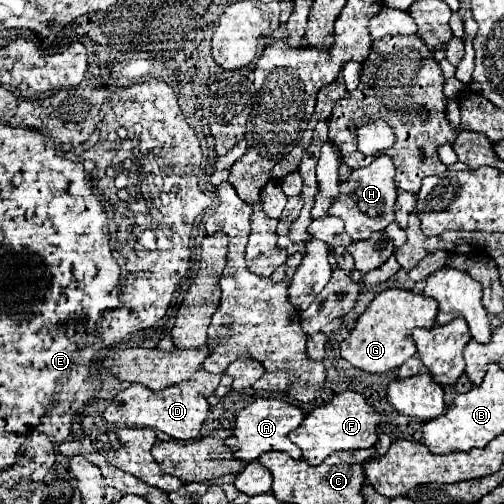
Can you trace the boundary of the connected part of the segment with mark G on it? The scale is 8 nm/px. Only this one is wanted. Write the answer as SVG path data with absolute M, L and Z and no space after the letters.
M388 288L380 292L370 302L370 306L360 314L346 340L340 342L340 354L352 366L364 372L372 374L390 372L416 354L416 344L412 342L412 330L432 328L436 324L436 314L438 314L438 302L434 298L426 298L422 294L414 294L400 288Z

